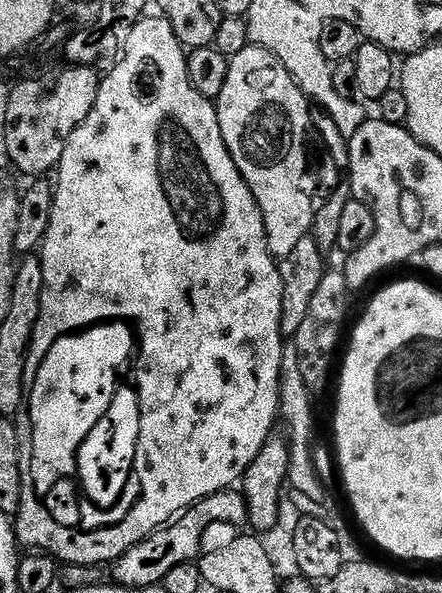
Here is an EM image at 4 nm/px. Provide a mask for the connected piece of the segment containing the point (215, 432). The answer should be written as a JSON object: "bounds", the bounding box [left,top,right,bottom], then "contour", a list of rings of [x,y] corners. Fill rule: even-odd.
{"bounds":[16,16,283,568],"contour":[[[143,16],[129,27],[130,30],[126,34],[126,43],[121,43],[120,53],[117,55],[118,63],[111,68],[107,74],[98,83],[98,95],[96,96],[96,104],[92,104],[92,112],[88,112],[88,116],[82,123],[75,128],[72,136],[67,140],[66,147],[64,148],[64,156],[58,161],[56,167],[56,175],[58,174],[58,182],[53,183],[54,188],[54,203],[52,204],[52,220],[48,224],[45,236],[42,237],[40,243],[40,257],[42,260],[42,310],[39,311],[36,320],[34,321],[33,336],[30,338],[29,352],[26,354],[25,374],[22,381],[22,396],[21,408],[16,416],[16,425],[18,427],[18,443],[20,444],[20,470],[22,472],[21,478],[21,502],[20,508],[16,515],[16,535],[18,537],[19,547],[25,548],[30,552],[41,552],[49,554],[51,558],[57,560],[59,563],[68,566],[97,566],[99,568],[105,567],[107,564],[113,564],[117,558],[124,556],[124,552],[128,552],[128,548],[136,548],[136,544],[143,542],[145,538],[152,532],[156,532],[161,526],[167,526],[169,522],[174,521],[179,514],[183,514],[190,506],[194,506],[200,500],[204,500],[208,496],[212,496],[221,490],[229,490],[241,479],[245,474],[246,469],[252,464],[252,460],[256,458],[260,452],[260,448],[264,446],[267,439],[272,436],[270,430],[280,418],[280,411],[278,409],[278,387],[282,380],[282,356],[283,351],[269,350],[270,337],[275,333],[276,335],[280,330],[280,323],[282,321],[282,313],[280,312],[280,304],[282,303],[282,281],[280,280],[280,272],[278,271],[278,262],[272,257],[271,252],[266,247],[266,230],[262,224],[262,213],[252,196],[245,180],[240,176],[240,172],[236,168],[236,164],[232,160],[226,145],[223,142],[223,136],[220,132],[218,124],[218,113],[213,101],[209,98],[200,96],[194,88],[192,88],[188,80],[186,72],[186,55],[187,51],[184,49],[181,42],[174,35],[174,30],[171,29],[170,23],[161,16]],[[120,318],[127,318],[130,322],[135,322],[138,325],[138,340],[136,344],[136,362],[138,358],[138,367],[134,370],[133,385],[138,392],[138,403],[140,404],[140,432],[138,437],[134,440],[134,446],[130,446],[130,462],[126,462],[126,482],[122,482],[122,490],[118,490],[118,498],[114,498],[114,502],[110,502],[110,506],[98,506],[98,502],[94,502],[94,498],[90,498],[90,494],[86,494],[86,486],[82,486],[82,462],[78,458],[75,459],[75,470],[68,474],[64,471],[66,468],[66,424],[72,424],[72,416],[88,416],[88,404],[94,406],[108,406],[104,402],[104,388],[100,388],[100,354],[110,356],[110,343],[116,337],[121,335],[120,332]]]}

